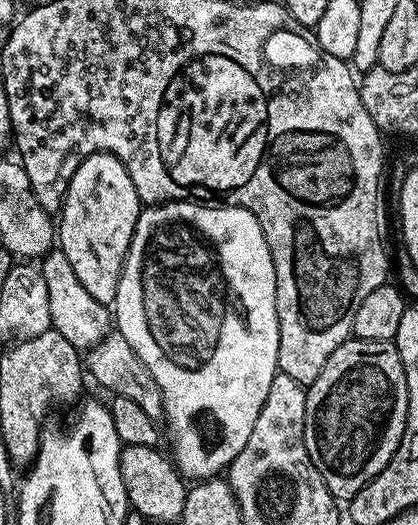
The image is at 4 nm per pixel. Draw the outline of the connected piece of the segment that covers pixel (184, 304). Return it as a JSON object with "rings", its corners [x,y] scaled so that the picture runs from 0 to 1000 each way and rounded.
{"rings":[[[416,383],[356,390],[340,400],[304,474],[294,520],[285,528],[280,575],[275,579],[275,623],[304,642],[304,657],[323,665],[333,688],[352,695],[352,710],[380,733],[395,781],[392,811],[400,815],[400,836],[414,842],[409,872],[423,884],[426,897],[452,916],[478,916],[526,907],[581,863],[581,848],[600,834],[600,817],[610,817],[610,800],[620,796],[620,779],[639,764],[648,726],[667,709],[667,604],[658,581],[658,505],[648,497],[648,474],[629,451],[620,421],[591,398],[543,394],[536,390],[493,390],[481,383]]]}

